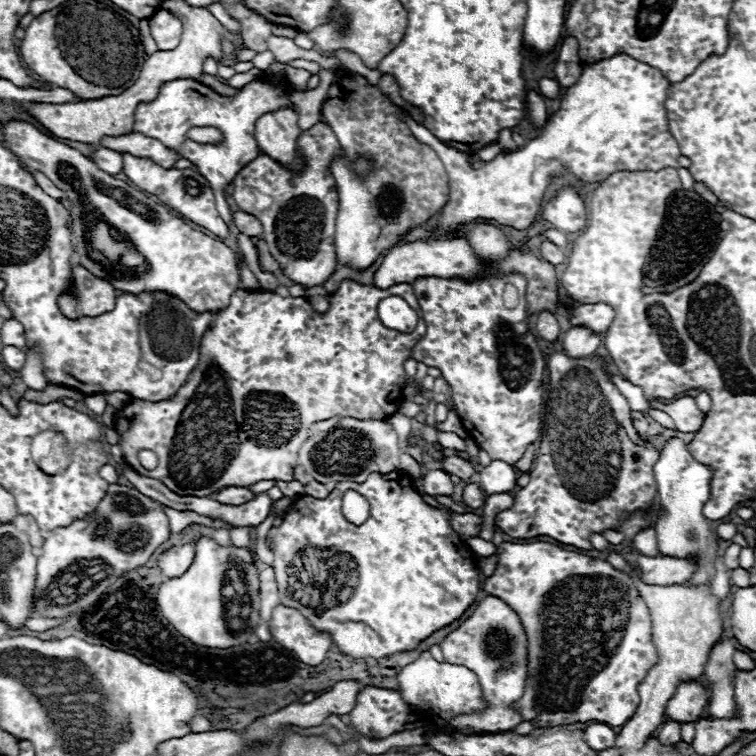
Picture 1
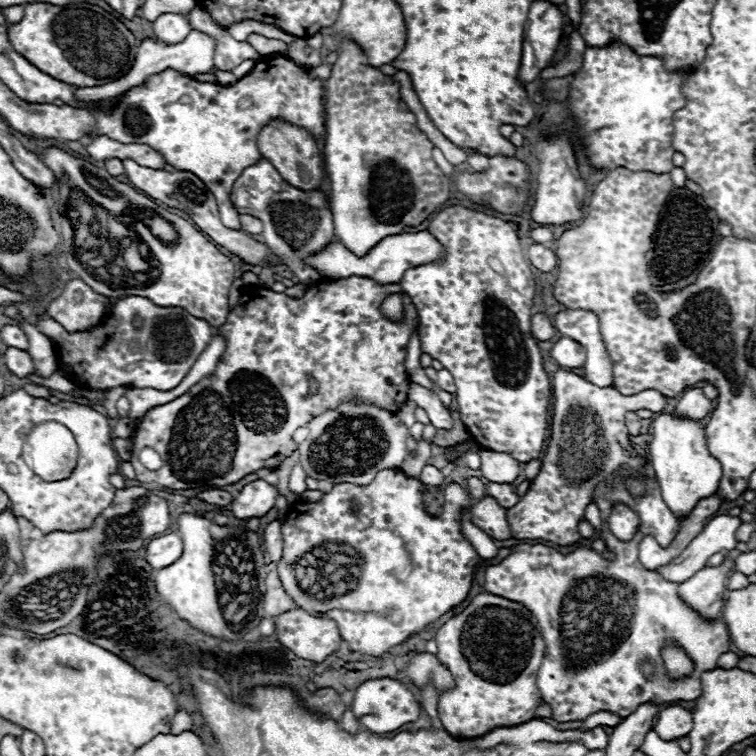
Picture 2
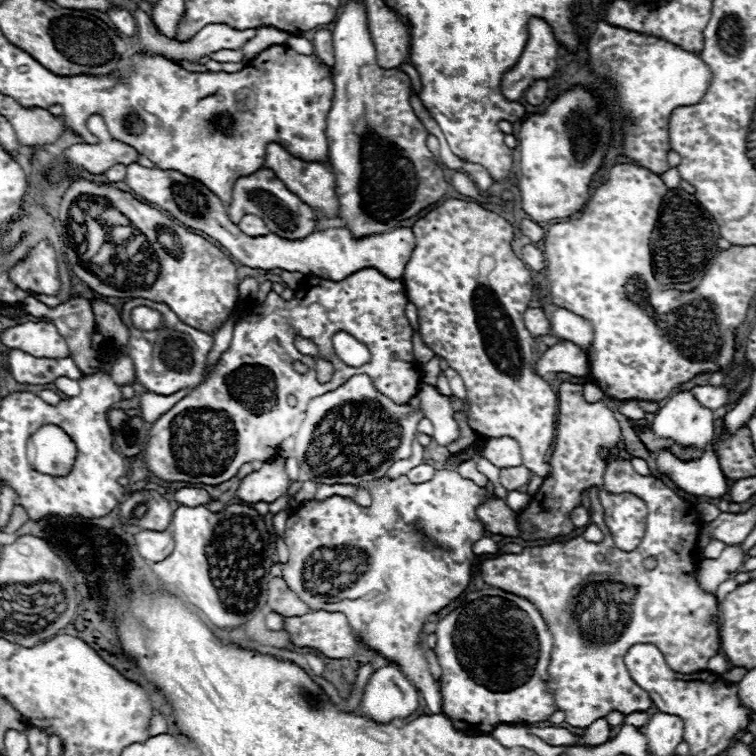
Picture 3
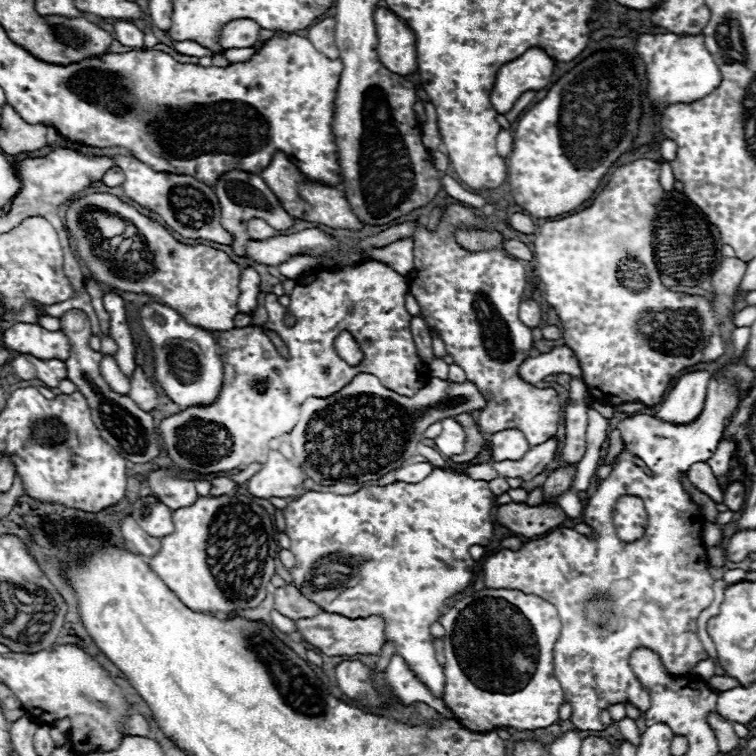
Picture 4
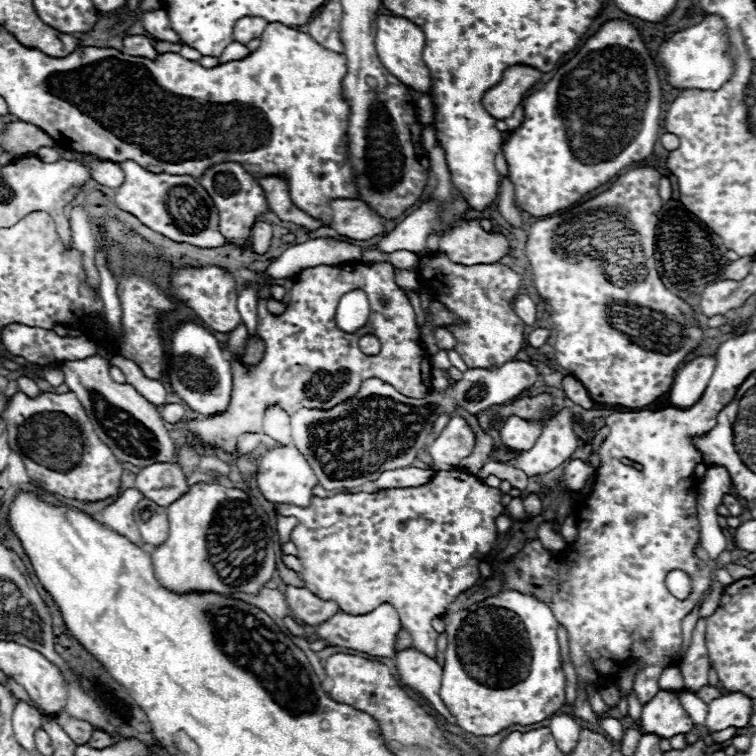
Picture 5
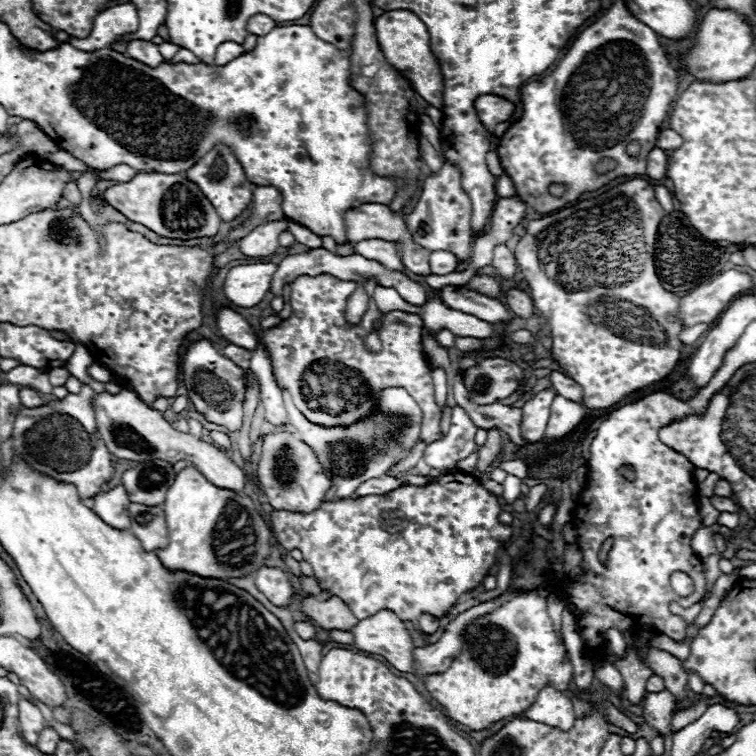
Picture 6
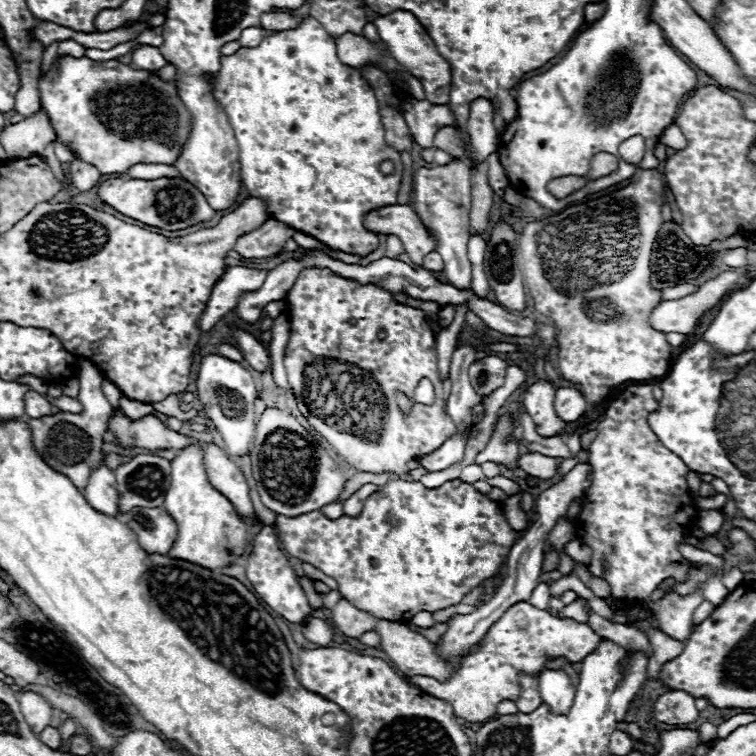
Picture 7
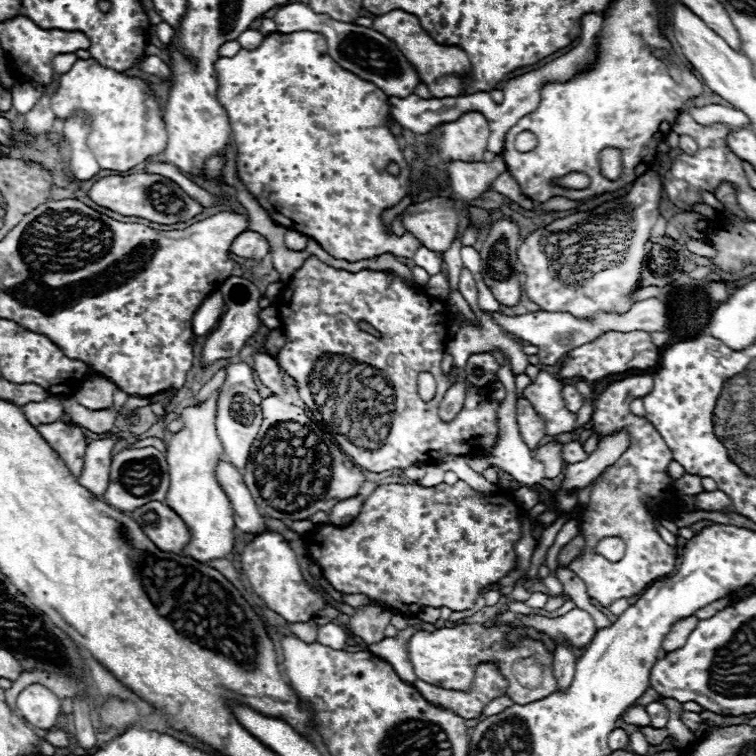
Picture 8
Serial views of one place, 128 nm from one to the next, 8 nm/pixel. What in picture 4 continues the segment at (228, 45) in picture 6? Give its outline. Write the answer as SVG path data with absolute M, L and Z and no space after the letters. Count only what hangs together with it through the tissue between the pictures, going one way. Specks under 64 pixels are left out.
M230 48L226 50L226 60L230 60L232 64L238 64L238 62L250 60L254 54L256 54L254 48Z

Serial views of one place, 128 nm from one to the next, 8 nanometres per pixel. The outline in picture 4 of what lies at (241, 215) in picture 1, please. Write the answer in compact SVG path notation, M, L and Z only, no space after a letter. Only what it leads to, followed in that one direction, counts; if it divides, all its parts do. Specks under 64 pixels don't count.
M260 218L248 220L246 232L248 232L248 236L250 236L252 240L266 240L266 238L270 238L270 236L276 234L276 230L274 230L268 222L264 222L264 220L260 220Z

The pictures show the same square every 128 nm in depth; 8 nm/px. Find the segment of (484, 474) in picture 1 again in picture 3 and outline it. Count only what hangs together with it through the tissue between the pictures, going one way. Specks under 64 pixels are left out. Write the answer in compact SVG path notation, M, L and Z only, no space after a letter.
M500 438L500 440L488 440L482 456L492 462L496 468L514 468L522 464L522 456L520 456L520 448L516 444L516 440L512 438Z

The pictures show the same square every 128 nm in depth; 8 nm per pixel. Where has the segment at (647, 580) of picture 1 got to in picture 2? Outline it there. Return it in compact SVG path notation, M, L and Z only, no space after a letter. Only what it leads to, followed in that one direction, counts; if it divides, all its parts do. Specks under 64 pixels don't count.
M717 515L708 520L700 536L688 544L688 548L674 560L670 560L666 566L656 568L656 572L670 582L684 582L690 576L694 576L698 570L702 570L708 562L708 558L722 550L734 550L736 548L736 530L740 526L740 518L730 515Z

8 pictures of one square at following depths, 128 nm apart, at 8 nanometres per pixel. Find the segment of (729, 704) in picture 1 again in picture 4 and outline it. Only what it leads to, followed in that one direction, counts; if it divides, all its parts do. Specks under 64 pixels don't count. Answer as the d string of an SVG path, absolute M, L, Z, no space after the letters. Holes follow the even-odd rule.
M740 360L738 366L720 368L718 374L708 384L704 412L700 414L700 420L696 420L696 424L688 424L688 426L664 424L662 420L656 420L654 416L648 414L636 414L618 424L618 430L622 432L622 438L626 442L626 452L618 456L620 459L612 474L604 478L598 490L588 498L582 514L584 522L590 524L600 534L598 540L588 540L574 529L560 527L550 531L550 534L546 534L544 538L524 544L516 552L500 550L498 554L488 556L484 562L484 582L488 588L522 590L524 594L536 594L556 606L562 630L554 646L554 676L558 678L564 690L564 700L572 704L570 722L576 726L576 730L602 730L600 712L610 704L632 702L642 712L650 708L650 694L636 680L628 664L630 652L634 648L644 646L656 650L662 656L664 666L672 674L686 674L700 660L708 658L708 652L704 650L696 634L696 618L704 608L710 606L714 598L714 588L712 588L714 580L708 572L708 556L700 536L704 516L700 508L684 492L678 476L684 474L694 462L706 462L714 456L724 432L724 424L728 422L728 416L732 416L732 410L736 408L738 402L738 394L732 394L732 390L724 380L732 376L738 376L742 380L740 390L748 390L750 382L754 380L754 372L744 366L744 360ZM632 456L640 456L644 462L648 462L648 468L654 472L654 476L646 474L642 468L630 462ZM626 494L634 494L642 498L648 512L648 530L644 532L644 538L636 540L634 544L622 544L616 532L612 530L612 508L616 500ZM614 606L618 606L622 614L620 624L616 620Z

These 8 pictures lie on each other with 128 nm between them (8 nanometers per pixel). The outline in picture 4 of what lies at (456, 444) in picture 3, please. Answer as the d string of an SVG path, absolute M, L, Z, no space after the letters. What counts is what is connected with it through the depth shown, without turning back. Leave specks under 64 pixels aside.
M458 414L456 420L462 424L464 432L466 432L466 448L462 454L454 454L452 460L454 462L468 462L472 458L476 458L476 454L484 448L484 436L476 424L476 420L470 414Z

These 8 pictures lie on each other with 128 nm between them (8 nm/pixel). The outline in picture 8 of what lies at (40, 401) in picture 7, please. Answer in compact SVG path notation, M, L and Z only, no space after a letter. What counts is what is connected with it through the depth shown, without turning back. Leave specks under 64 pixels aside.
M46 398L42 402L32 402L32 404L26 404L22 408L22 412L26 414L28 422L32 426L38 426L38 424L50 424L50 422L56 422L62 418L64 414L64 408L58 400L54 398Z

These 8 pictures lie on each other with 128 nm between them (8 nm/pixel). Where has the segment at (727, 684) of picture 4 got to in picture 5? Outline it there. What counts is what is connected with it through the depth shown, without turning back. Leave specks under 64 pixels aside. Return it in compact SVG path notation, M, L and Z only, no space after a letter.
M702 686L698 692L696 692L696 696L700 698L700 700L704 700L706 704L708 702L712 702L716 696L720 696L722 694L722 690L720 688L716 688L716 686Z

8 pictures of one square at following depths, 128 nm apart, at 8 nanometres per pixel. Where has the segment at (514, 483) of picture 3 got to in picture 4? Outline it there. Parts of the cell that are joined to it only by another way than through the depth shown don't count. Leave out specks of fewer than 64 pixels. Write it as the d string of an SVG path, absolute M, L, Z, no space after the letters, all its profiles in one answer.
M552 438L536 448L530 448L524 458L520 458L518 462L512 460L504 460L504 462L494 462L494 470L498 472L498 478L492 480L488 486L492 488L492 492L498 496L502 492L508 492L510 486L506 482L506 478L524 478L524 482L532 480L534 476L542 474L548 464L558 456L558 440Z

